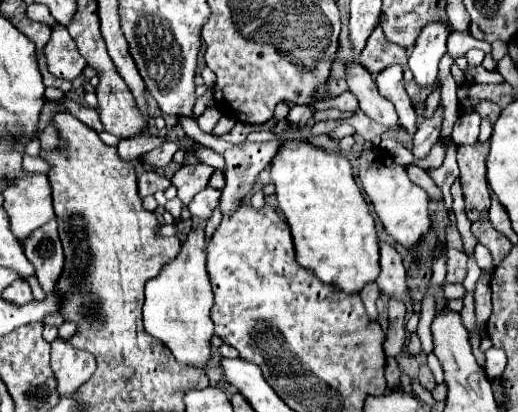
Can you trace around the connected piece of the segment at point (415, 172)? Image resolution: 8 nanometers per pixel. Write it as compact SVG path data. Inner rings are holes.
M412 164L412 166L408 168L408 176L410 176L412 182L420 184L420 186L430 194L430 200L442 200L442 190L440 190L440 188L436 186L436 182L428 176L426 170L422 170L420 166Z

